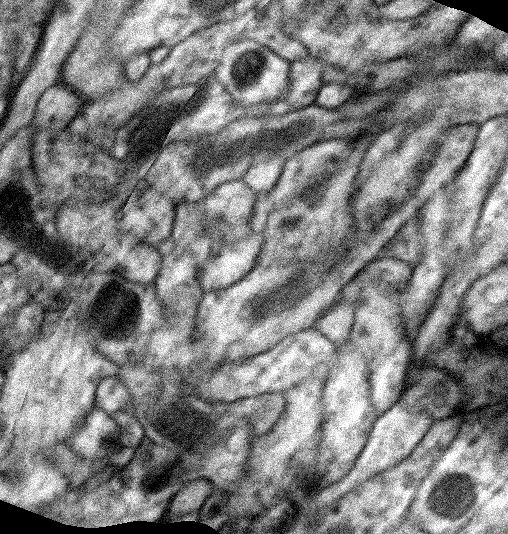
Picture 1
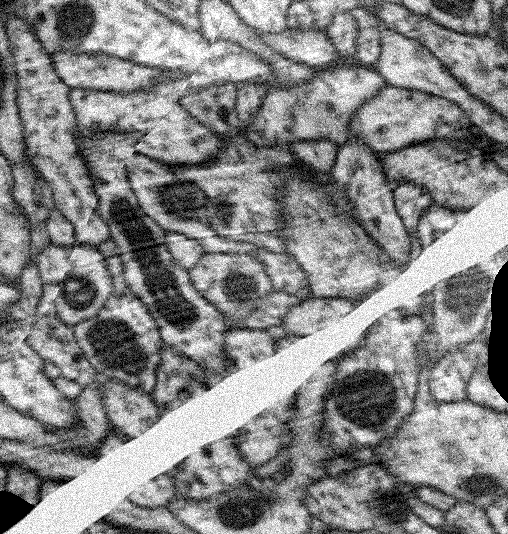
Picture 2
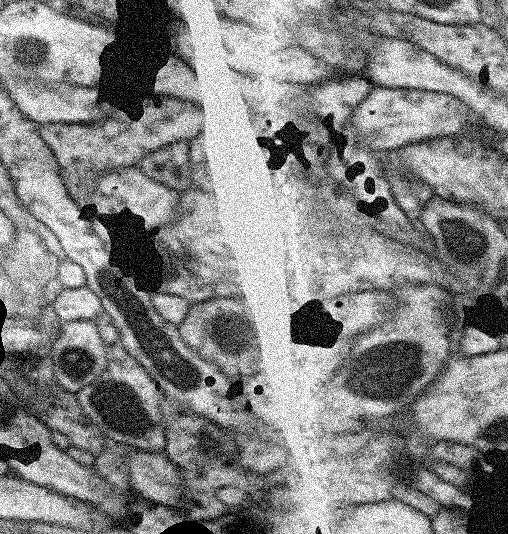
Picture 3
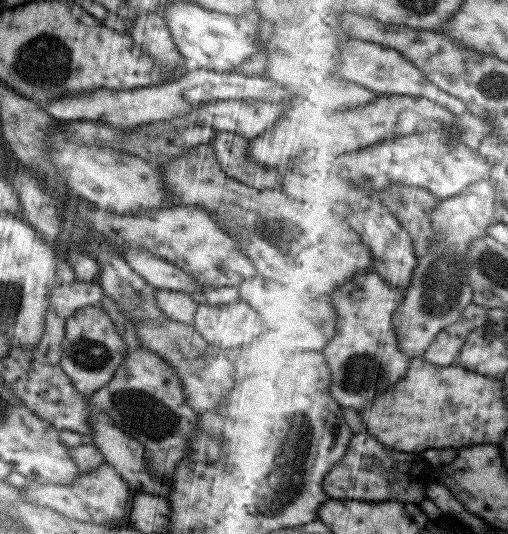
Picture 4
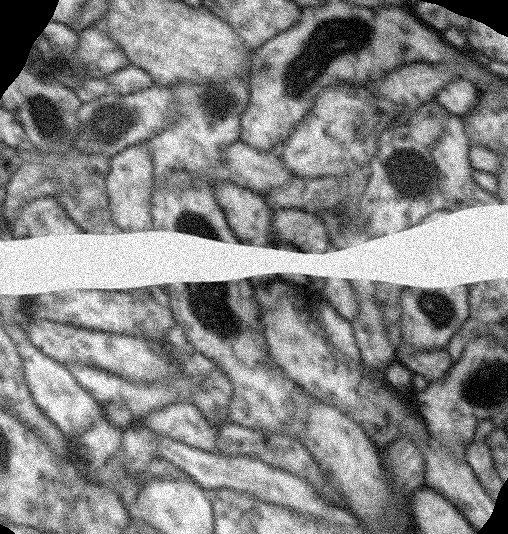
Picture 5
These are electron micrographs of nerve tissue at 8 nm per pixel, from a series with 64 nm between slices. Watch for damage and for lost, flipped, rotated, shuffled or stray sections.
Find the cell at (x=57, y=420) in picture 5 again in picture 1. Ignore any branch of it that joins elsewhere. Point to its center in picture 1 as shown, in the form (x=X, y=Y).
(x=392, y=436)

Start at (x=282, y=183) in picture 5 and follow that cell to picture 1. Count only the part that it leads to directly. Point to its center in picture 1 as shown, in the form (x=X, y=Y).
(x=180, y=293)

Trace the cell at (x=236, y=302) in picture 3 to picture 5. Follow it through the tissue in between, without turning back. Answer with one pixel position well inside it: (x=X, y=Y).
(x=305, y=230)

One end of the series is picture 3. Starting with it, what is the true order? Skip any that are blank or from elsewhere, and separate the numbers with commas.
3, 2, 1, 4, 5

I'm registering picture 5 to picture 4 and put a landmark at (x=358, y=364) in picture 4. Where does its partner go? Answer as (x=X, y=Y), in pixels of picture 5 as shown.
(x=212, y=111)

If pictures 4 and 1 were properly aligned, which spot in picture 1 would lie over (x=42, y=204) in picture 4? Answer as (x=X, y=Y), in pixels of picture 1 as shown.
(x=407, y=80)

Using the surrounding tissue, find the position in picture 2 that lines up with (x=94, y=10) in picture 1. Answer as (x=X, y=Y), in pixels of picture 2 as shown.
(x=17, y=437)

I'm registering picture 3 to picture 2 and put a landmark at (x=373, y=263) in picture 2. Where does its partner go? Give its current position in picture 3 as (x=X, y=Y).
(x=384, y=253)

